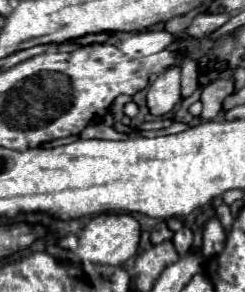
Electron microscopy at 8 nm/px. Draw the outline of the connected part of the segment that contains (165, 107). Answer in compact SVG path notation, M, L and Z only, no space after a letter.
M174 66L162 72L154 84L148 86L146 106L152 116L164 116L180 102L180 68Z

